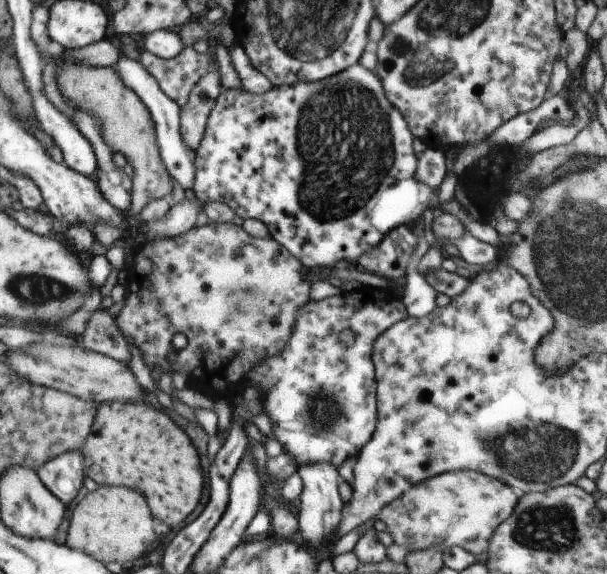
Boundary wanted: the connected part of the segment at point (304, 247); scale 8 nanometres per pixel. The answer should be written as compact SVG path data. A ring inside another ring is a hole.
M362 65L350 66L349 69L343 70L336 76L326 78L325 81L299 81L296 86L278 86L278 88L274 88L270 92L264 92L264 94L250 94L250 92L241 88L237 90L223 89L210 115L205 138L202 140L202 145L197 150L196 156L196 182L194 182L193 192L198 200L202 200L204 204L225 202L243 220L255 218L261 221L268 228L269 235L282 243L288 250L291 250L292 254L301 259L309 269L326 266L328 268L328 266L334 266L338 262L356 265L356 262L366 252L378 246L378 242L381 242L386 234L390 233L390 230L393 230L396 226L417 222L422 212L428 210L428 208L432 211L441 210L456 216L460 220L460 224L464 226L464 230L479 241L485 242L496 249L506 246L505 237L498 236L494 226L486 222L482 224L480 220L472 220L470 214L464 208L460 208L460 204L453 198L449 202L440 202L438 193L436 194L434 188L416 180L414 174L417 172L418 160L416 160L416 154L412 150L412 131L409 129L405 118L402 118L401 111L385 97L381 79L377 77L377 74L364 70Z

